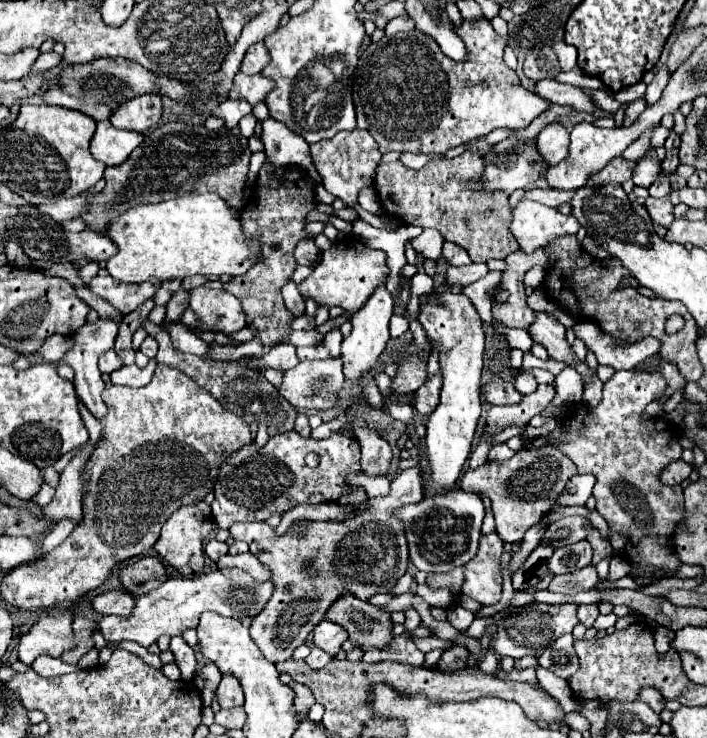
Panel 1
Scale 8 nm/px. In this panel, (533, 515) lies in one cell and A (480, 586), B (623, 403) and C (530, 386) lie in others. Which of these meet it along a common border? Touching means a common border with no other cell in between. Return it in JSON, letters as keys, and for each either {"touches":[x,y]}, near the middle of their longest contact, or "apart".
{"A":{"touches":[499,536]},"B":{"touches":[566,455]},"C":"apart"}

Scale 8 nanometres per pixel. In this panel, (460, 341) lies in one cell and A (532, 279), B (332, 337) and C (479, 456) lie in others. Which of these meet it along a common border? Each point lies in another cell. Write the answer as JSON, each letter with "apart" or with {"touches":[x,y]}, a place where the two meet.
{"A":"apart","B":"apart","C":{"touches":[471,450]}}

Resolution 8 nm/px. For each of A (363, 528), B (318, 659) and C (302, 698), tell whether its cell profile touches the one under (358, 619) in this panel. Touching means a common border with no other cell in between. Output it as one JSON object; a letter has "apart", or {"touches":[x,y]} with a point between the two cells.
{"A":{"touches":[343,595]},"B":"apart","C":"apart"}

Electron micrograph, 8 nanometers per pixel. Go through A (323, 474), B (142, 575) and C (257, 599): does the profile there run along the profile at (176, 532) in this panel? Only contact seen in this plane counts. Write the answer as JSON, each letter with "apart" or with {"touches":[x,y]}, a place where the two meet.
{"A":{"touches":[211,513]},"B":{"touches":[161,559]},"C":{"touches":[189,575]}}

